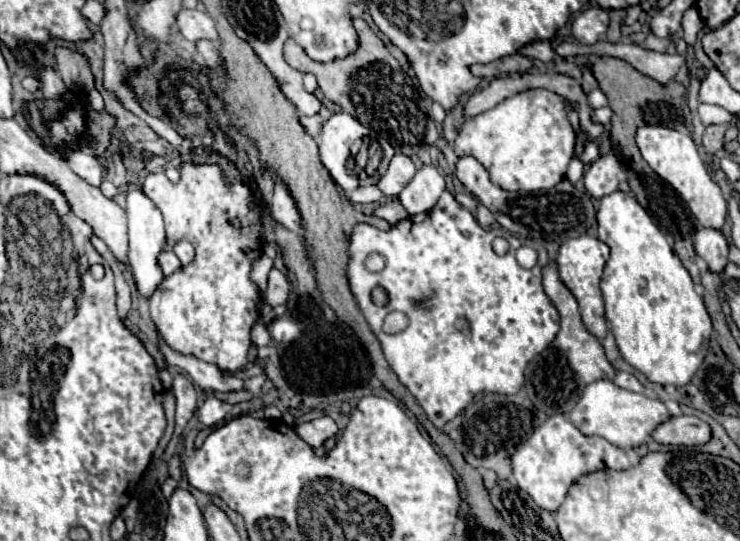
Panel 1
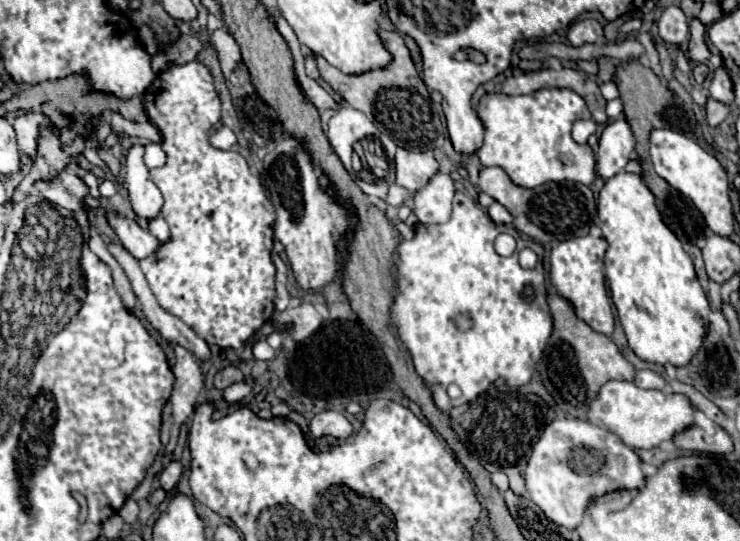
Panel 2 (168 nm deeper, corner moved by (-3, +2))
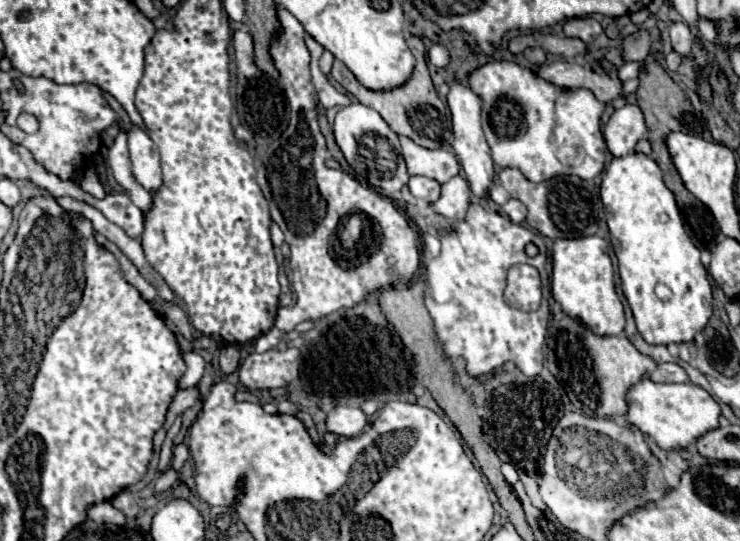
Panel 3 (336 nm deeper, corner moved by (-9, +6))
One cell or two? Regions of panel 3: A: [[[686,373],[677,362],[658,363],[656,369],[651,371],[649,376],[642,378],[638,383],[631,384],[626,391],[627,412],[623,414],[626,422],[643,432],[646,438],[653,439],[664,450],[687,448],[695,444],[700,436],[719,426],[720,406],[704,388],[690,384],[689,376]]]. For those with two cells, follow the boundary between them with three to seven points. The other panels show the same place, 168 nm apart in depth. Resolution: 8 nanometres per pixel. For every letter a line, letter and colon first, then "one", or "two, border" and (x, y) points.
A: two, border (648, 377), (661, 383), (687, 382)

